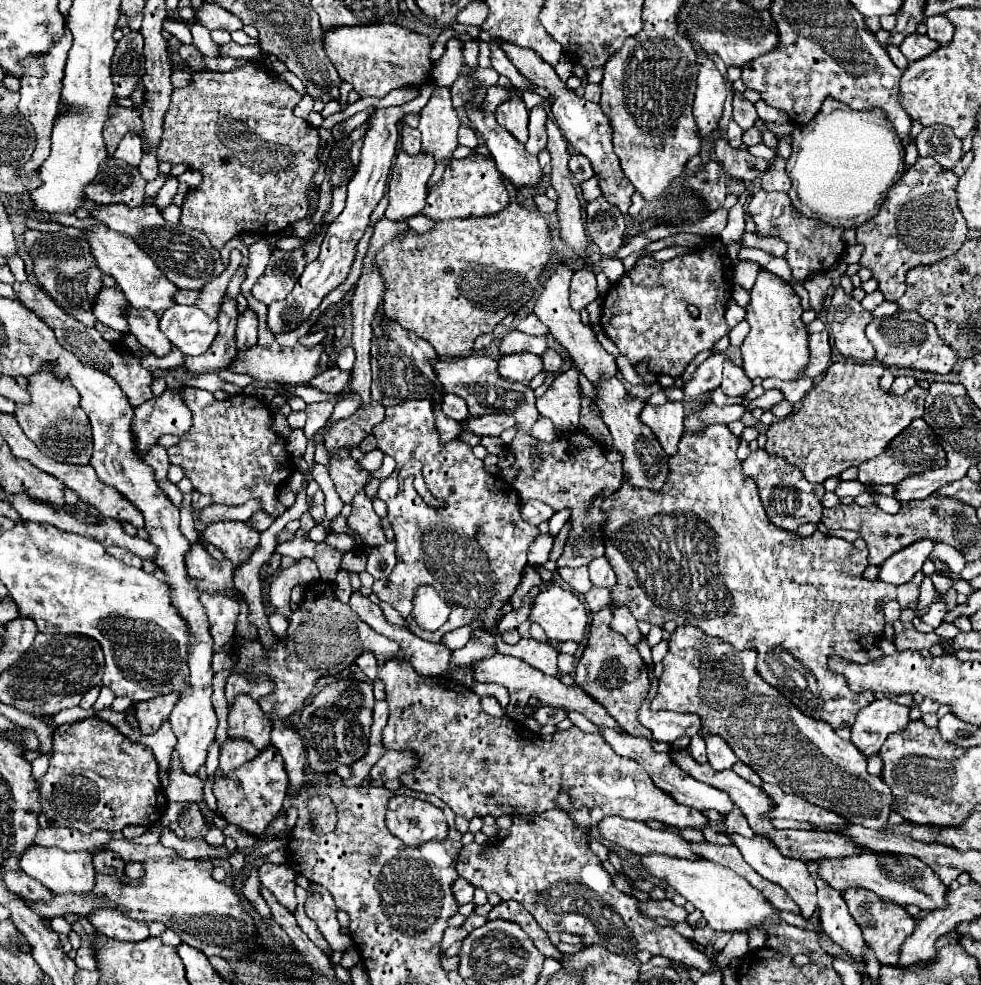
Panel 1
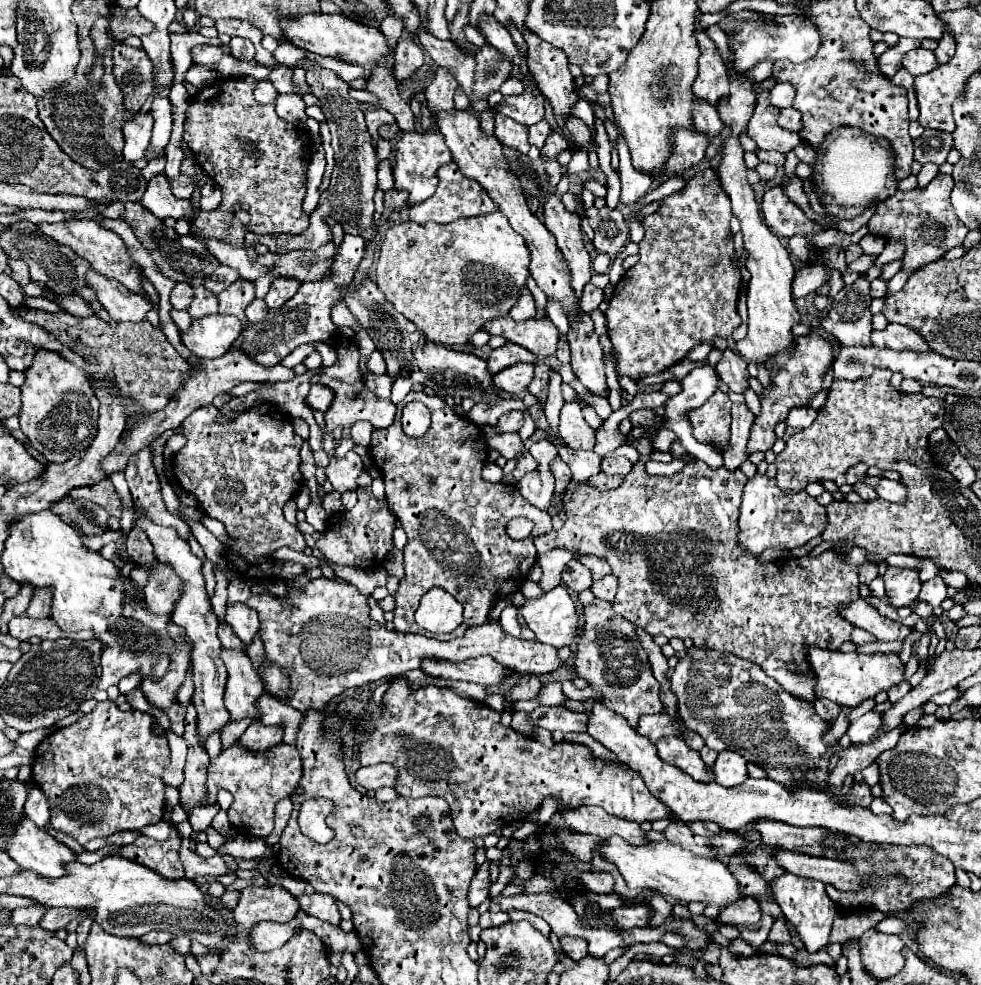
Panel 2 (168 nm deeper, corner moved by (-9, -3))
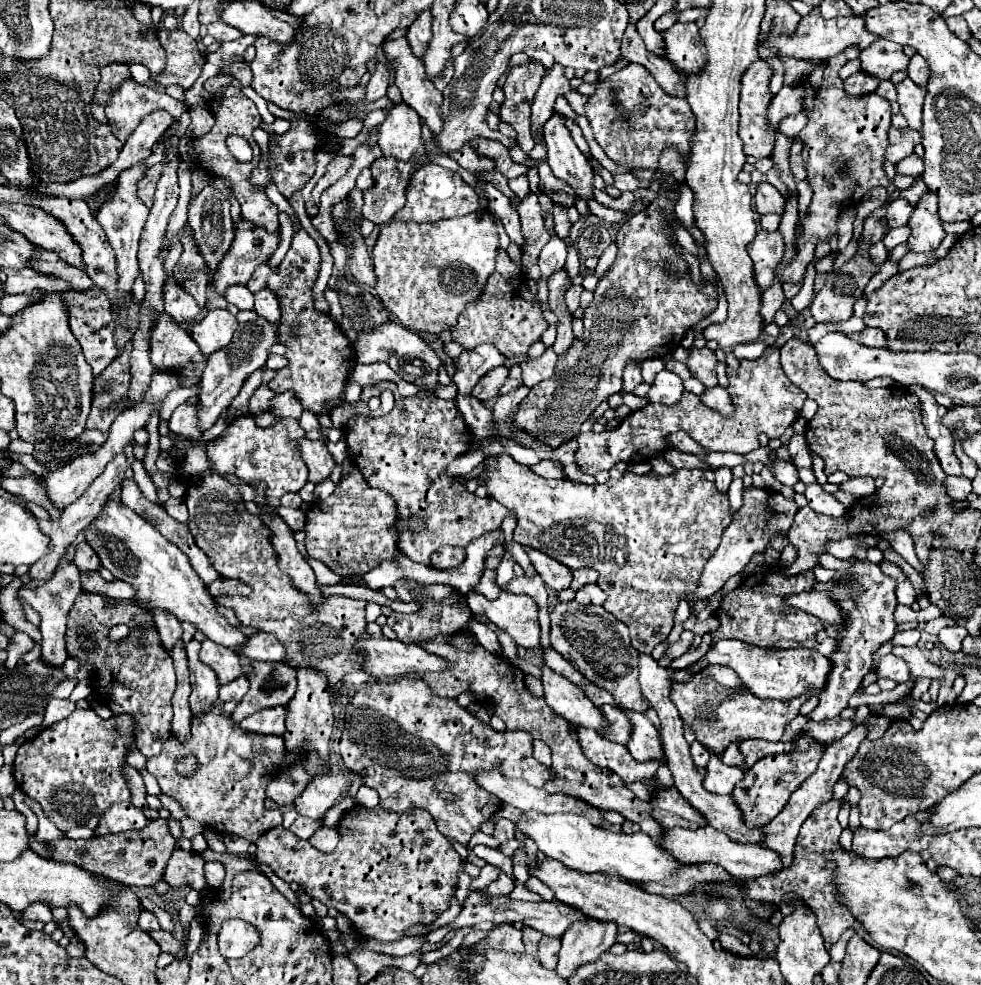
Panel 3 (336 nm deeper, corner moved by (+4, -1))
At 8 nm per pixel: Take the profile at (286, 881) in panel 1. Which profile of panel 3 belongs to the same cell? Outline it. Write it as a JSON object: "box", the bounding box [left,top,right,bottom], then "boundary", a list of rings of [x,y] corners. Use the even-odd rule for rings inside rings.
{"box":[217,919,259,959],"boundary":[[[227,919],[221,925],[217,941],[219,941],[219,953],[223,957],[239,959],[259,943],[259,933],[253,925],[241,919]]]}

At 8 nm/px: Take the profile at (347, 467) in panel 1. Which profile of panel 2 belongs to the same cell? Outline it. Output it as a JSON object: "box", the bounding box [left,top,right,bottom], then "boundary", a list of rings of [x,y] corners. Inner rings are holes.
{"box":[326,451,364,493],"boundary":[[[348,451],[344,457],[330,457],[330,465],[326,469],[326,477],[338,493],[356,491],[358,477],[364,471],[364,463],[358,453]]]}

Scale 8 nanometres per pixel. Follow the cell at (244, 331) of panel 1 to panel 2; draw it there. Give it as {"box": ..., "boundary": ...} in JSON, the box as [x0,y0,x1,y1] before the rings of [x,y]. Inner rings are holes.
{"box":[246,299,268,323],"boundary":[[[254,299],[246,309],[246,317],[250,323],[260,323],[266,315],[268,315],[268,307],[262,299]]]}

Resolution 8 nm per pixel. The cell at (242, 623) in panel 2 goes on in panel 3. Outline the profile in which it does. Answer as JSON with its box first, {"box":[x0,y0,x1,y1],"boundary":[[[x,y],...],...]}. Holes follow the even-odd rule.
{"box":[241,633,289,665],"boundary":[[[257,633],[251,635],[243,649],[241,649],[249,659],[253,661],[273,661],[273,663],[285,663],[289,665],[289,661],[285,661],[285,649],[283,645],[277,641],[277,637],[269,635],[269,633]]]}

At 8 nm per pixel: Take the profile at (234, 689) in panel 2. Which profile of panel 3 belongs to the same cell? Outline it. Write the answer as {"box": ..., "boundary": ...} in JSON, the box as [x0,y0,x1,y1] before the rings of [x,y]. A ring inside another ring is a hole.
{"box":[201,639,241,683],"boundary":[[[209,639],[201,641],[201,661],[217,673],[219,683],[229,683],[241,675],[241,665],[237,655],[231,649],[217,645]]]}

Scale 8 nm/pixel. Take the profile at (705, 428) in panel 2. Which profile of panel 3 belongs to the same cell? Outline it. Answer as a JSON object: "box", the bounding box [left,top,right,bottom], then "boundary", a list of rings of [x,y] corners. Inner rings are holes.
{"box":[575,347,807,475],"boundary":[[[767,347],[763,357],[755,361],[743,359],[739,369],[727,367],[729,387],[727,393],[733,401],[735,413],[733,417],[721,417],[715,409],[703,405],[700,396],[684,391],[675,405],[647,403],[643,409],[627,415],[615,429],[603,433],[581,433],[577,437],[575,463],[579,471],[587,475],[595,475],[597,471],[609,471],[615,463],[643,463],[655,455],[661,455],[667,449],[667,435],[683,429],[695,443],[699,443],[705,451],[715,453],[749,453],[759,447],[757,435],[765,433],[769,439],[781,437],[785,429],[795,421],[801,413],[801,407],[807,395],[795,387],[781,369],[779,349]]]}

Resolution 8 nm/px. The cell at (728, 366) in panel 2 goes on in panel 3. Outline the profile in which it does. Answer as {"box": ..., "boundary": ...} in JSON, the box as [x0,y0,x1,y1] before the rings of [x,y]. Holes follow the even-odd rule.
{"box":[687,347,717,387],"boundary":[[[703,347],[703,349],[691,349],[689,351],[689,359],[687,359],[687,367],[693,373],[695,379],[699,379],[705,387],[713,387],[717,385],[717,377],[715,377],[715,365],[717,365],[717,357],[711,349]]]}

